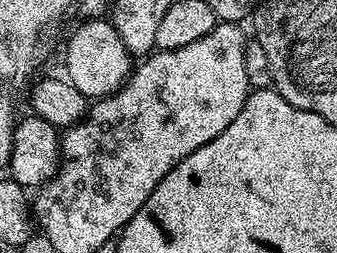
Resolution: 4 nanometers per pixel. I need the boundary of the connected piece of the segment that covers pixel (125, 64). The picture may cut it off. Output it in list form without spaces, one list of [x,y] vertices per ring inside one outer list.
[[[84,19],[79,29],[67,40],[67,72],[65,78],[81,94],[92,101],[113,94],[125,83],[133,67],[132,53],[128,52],[125,42],[111,25],[110,19]]]

